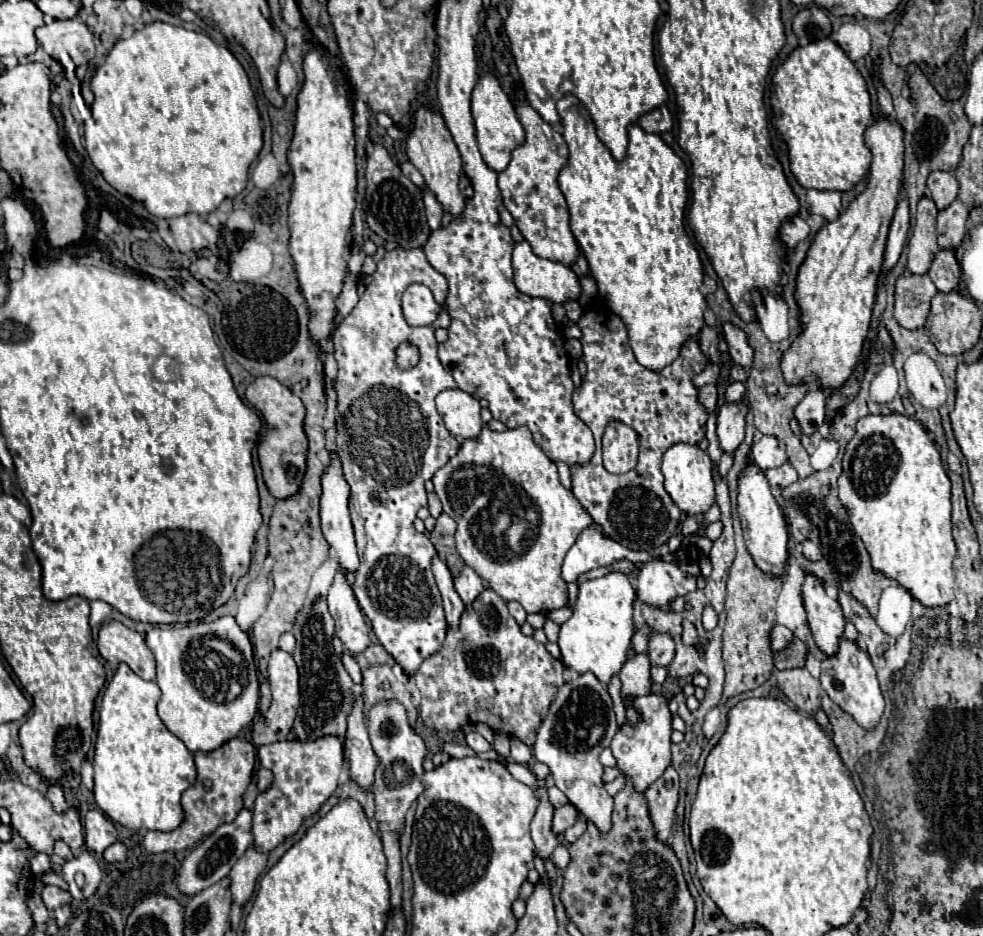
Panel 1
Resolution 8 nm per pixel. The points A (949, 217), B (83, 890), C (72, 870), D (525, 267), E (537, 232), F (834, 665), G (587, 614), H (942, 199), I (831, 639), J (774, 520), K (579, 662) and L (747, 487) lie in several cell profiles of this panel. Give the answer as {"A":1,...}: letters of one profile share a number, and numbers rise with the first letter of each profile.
{"A":1,"B":2,"C":2,"D":3,"E":4,"F":5,"G":6,"H":7,"I":8,"J":9,"K":6,"L":9}

